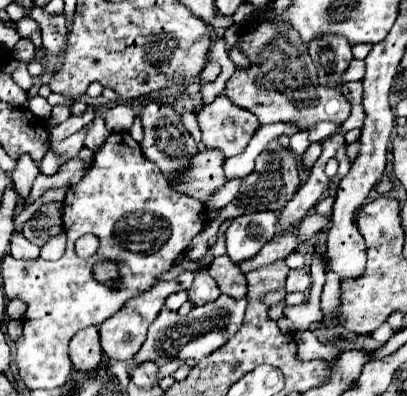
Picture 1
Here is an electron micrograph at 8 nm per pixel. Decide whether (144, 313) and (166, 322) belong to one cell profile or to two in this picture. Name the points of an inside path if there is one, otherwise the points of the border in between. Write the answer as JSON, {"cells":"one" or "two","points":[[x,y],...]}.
{"cells":"two","points":[[132,361],[139,352],[141,345],[145,342],[148,328],[165,306]]}

